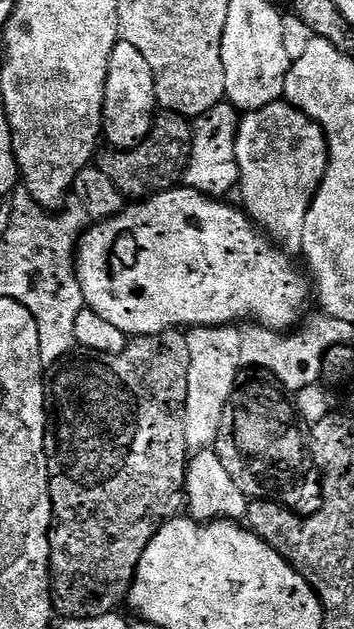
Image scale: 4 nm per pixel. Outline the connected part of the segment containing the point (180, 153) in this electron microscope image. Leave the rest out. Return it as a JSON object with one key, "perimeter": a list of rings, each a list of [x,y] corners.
{"perimeter":[[[163,111],[137,148],[106,150],[106,153],[103,151],[97,157],[96,167],[104,174],[108,174],[112,182],[116,182],[123,196],[134,202],[148,200],[183,183],[186,167],[190,165],[193,141],[194,129],[191,121],[187,117],[177,116],[174,112]]]}

